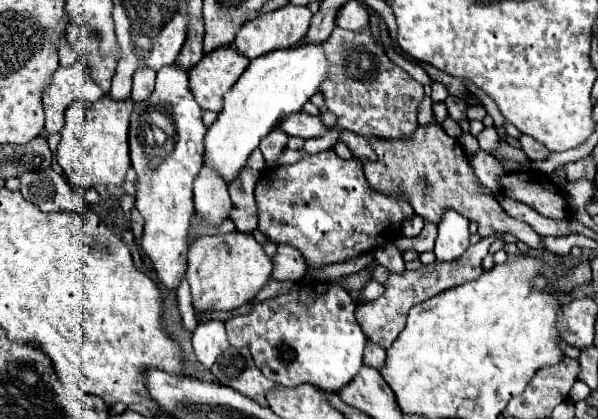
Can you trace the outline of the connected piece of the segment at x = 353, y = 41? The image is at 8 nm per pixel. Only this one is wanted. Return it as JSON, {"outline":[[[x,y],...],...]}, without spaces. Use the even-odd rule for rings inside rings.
{"outline":[[[336,27],[328,37],[328,41],[324,43],[324,47],[330,61],[330,77],[320,85],[320,93],[324,93],[326,97],[326,107],[338,115],[336,131],[350,129],[364,137],[394,139],[394,137],[406,137],[418,127],[416,109],[424,97],[424,87],[412,75],[408,75],[404,69],[400,69],[388,59],[386,51],[374,41],[370,29],[354,33]]]}

